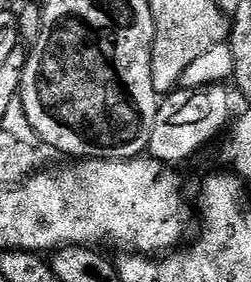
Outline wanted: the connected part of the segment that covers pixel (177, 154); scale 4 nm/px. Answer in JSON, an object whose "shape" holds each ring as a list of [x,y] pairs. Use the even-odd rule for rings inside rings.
{"shape":[[[179,87],[166,94],[159,101],[159,109],[155,112],[153,127],[149,131],[147,153],[162,161],[164,165],[175,167],[178,166],[178,161],[187,161],[198,149],[205,148],[223,128],[225,128],[224,130],[228,128],[227,101],[223,98],[223,91],[219,87],[212,87],[210,89],[185,89]]]}

